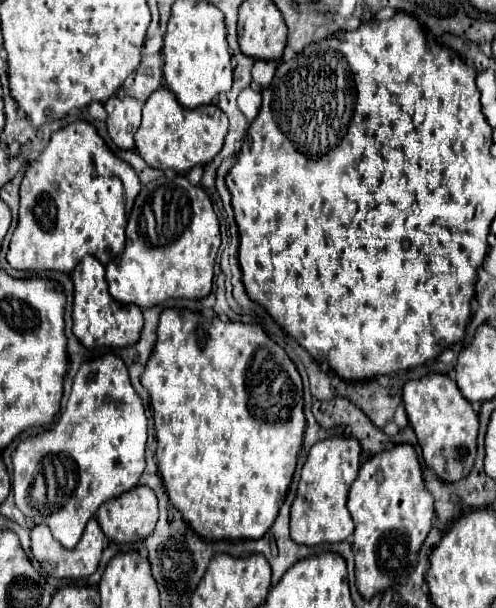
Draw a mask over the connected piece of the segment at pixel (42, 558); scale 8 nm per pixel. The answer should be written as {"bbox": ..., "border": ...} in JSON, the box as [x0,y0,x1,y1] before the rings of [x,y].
{"bbox":[30,517,104,579],"border":[[[92,517],[78,541],[78,545],[74,549],[66,549],[62,547],[58,541],[54,541],[54,537],[50,535],[50,529],[46,525],[36,525],[30,531],[30,547],[32,547],[32,555],[34,559],[42,565],[42,569],[56,577],[56,579],[78,579],[78,577],[88,577],[96,571],[102,551],[104,551],[104,533],[98,525],[98,519]]]}

